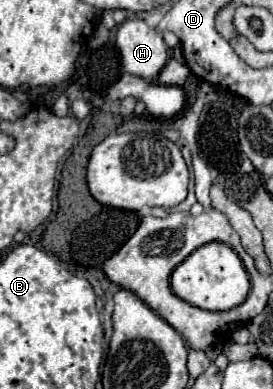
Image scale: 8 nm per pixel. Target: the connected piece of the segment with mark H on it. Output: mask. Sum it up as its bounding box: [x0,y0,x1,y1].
[116,18,168,80]

